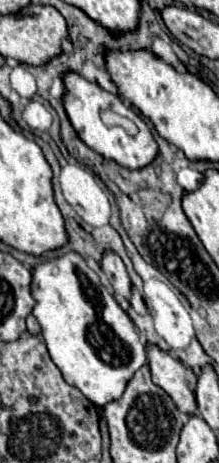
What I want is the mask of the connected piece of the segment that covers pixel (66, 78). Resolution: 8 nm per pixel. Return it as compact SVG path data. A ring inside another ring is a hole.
M67 71L67 73L63 75L63 85L65 85L63 107L65 107L67 115L69 115L69 121L71 121L73 129L77 131L77 135L81 137L81 141L83 141L87 147L91 147L95 153L103 155L105 159L117 161L119 165L123 165L123 167L127 167L127 169L145 167L147 163L151 163L151 161L155 159L155 155L157 155L157 143L155 143L155 139L153 139L149 127L145 125L145 121L143 121L131 107L123 105L123 101L121 101L117 95L105 91L105 89L103 89L101 85L97 85L97 83L87 81L85 77L81 77L81 75L75 73L75 71ZM103 109L113 109L115 113L125 115L127 119L131 119L133 123L137 123L139 133L137 133L137 135L129 135L123 127L117 127L117 125L115 125L115 127L107 127L107 125L101 121L101 117L99 117L99 113L101 113Z

